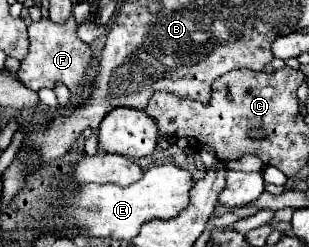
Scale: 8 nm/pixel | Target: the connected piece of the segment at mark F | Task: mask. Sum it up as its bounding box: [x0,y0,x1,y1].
[18,16,92,92]

